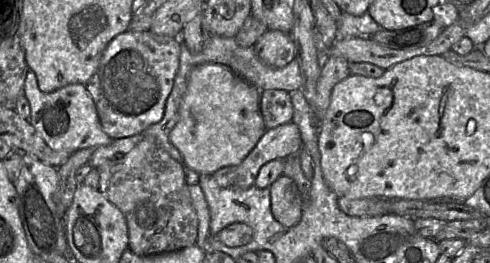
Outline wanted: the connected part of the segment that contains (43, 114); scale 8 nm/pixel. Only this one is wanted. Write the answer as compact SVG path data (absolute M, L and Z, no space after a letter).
M29 69L25 79L24 95L31 109L28 121L52 150L74 153L80 149L96 148L111 143L112 139L103 131L95 103L84 84L70 83L53 92L45 93L38 87L36 74Z

